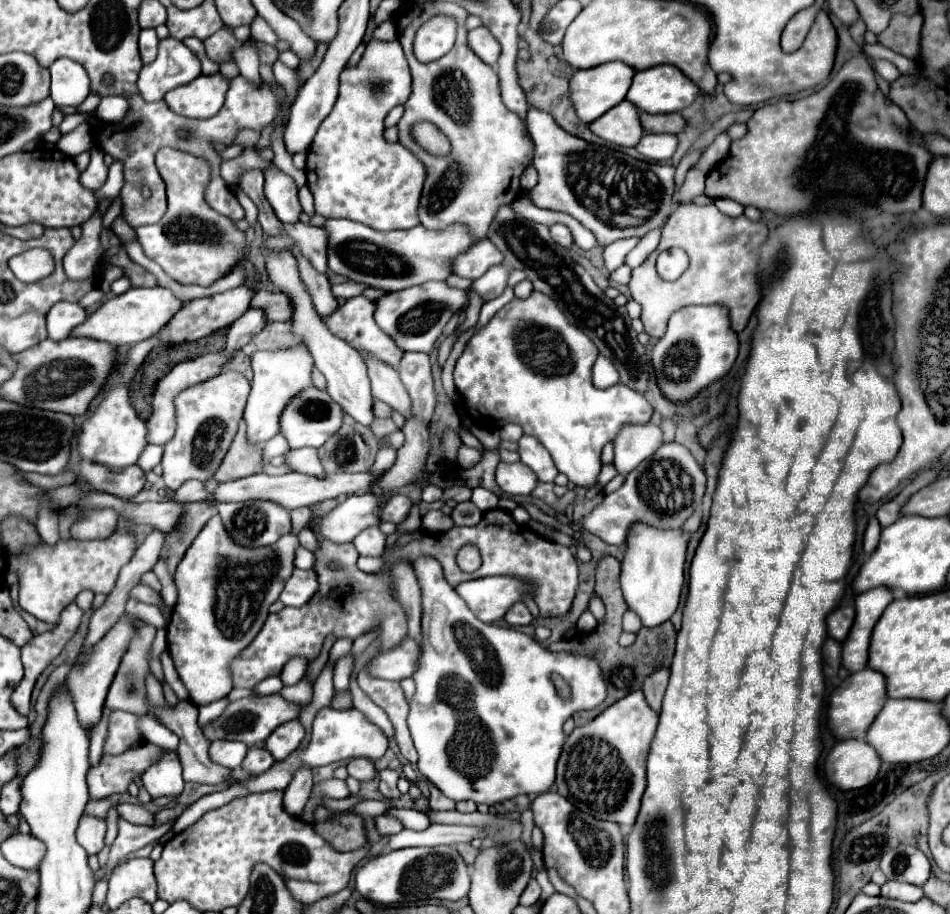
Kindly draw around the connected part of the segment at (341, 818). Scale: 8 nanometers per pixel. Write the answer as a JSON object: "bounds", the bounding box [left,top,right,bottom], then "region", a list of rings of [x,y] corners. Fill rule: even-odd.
{"bounds":[314,815,368,851],"region":[[[338,815],[314,827],[336,851],[356,851],[368,845],[368,829],[362,817]]]}

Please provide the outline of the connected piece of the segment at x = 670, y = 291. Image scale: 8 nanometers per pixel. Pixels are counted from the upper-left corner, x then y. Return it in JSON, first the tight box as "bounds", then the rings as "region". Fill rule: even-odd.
{"bounds":[628,201,768,337],"region":[[[692,201],[682,203],[670,215],[668,223],[662,229],[662,239],[656,251],[632,271],[632,279],[628,283],[632,299],[642,305],[642,323],[644,331],[650,337],[664,337],[668,319],[682,307],[688,305],[708,305],[722,303],[730,311],[730,323],[736,333],[740,333],[750,315],[754,313],[760,301],[760,247],[768,239],[768,227],[764,223],[754,223],[742,217],[728,217],[718,211],[716,205],[694,205]],[[680,247],[690,257],[690,267],[684,275],[672,283],[664,281],[656,273],[656,257],[670,249]]]}

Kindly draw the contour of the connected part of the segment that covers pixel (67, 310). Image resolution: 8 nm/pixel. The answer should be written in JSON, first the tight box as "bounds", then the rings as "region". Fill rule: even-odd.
{"bounds":[46,301,86,341],"region":[[[60,301],[56,303],[46,317],[46,329],[48,329],[48,337],[52,341],[60,341],[66,339],[70,335],[70,331],[80,325],[86,319],[86,311],[78,305],[78,303],[68,303],[68,301]]]}

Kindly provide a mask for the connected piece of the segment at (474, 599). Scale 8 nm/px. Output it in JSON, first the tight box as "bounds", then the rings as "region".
{"bounds":[454,577,530,623],"region":[[[482,577],[482,579],[472,579],[464,581],[454,587],[454,591],[464,599],[464,603],[470,607],[470,611],[484,623],[494,623],[504,617],[504,613],[510,609],[512,603],[522,601],[524,593],[530,593],[530,587],[516,579],[516,577]]]}

